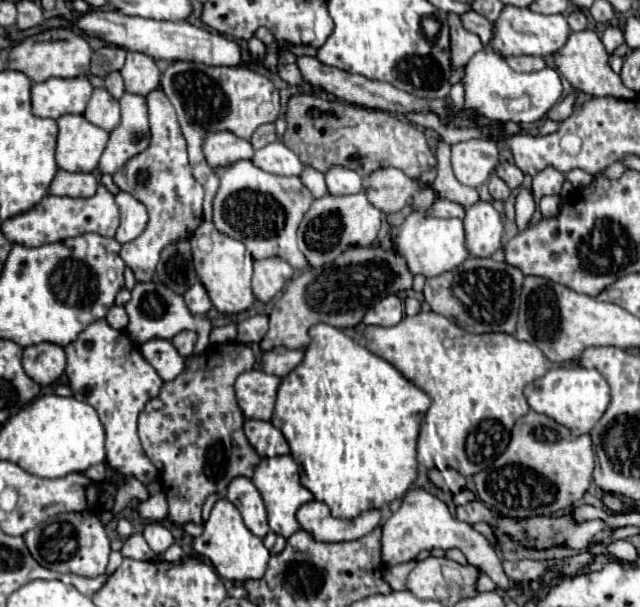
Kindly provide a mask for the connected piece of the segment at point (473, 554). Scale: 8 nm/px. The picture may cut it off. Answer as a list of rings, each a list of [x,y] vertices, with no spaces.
[[[410,488],[398,512],[394,512],[382,526],[382,560],[386,566],[394,564],[394,560],[396,564],[400,564],[412,560],[420,550],[432,550],[432,548],[462,550],[468,562],[478,566],[482,572],[486,572],[502,590],[510,588],[510,580],[504,574],[496,550],[488,544],[488,540],[480,532],[476,532],[470,524],[454,518],[442,500],[438,500],[436,496],[432,496],[422,488]]]

